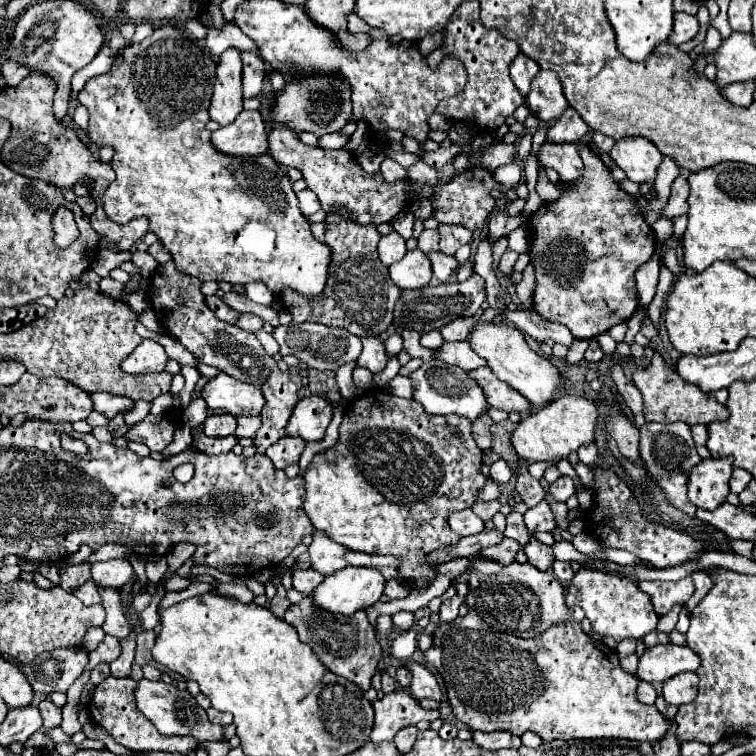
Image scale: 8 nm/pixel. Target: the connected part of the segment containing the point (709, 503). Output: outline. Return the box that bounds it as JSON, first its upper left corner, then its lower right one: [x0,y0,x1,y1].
[689,457,733,509]

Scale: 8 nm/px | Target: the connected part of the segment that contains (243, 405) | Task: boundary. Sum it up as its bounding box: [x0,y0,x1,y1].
[201,373,265,415]

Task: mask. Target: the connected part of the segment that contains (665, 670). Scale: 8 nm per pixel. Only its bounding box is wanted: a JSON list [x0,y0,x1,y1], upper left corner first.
[637,645,701,683]

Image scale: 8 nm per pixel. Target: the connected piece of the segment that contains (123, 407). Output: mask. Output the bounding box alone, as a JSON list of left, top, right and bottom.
[91,393,135,419]

